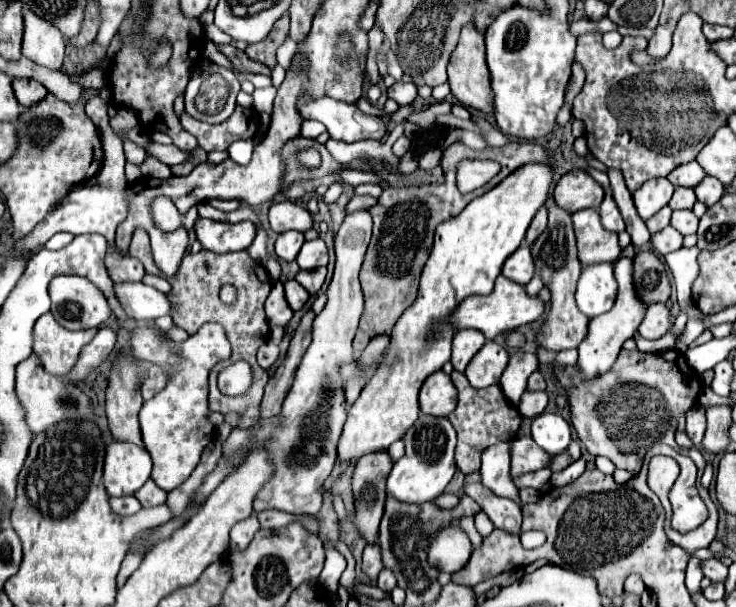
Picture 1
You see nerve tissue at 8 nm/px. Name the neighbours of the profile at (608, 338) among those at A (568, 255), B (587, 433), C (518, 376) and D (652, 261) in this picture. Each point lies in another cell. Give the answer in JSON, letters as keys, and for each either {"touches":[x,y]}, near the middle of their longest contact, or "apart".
{"A":{"touches":[586,334]},"B":{"touches":[597,375]},"C":"apart","D":{"touches":[634,287]}}

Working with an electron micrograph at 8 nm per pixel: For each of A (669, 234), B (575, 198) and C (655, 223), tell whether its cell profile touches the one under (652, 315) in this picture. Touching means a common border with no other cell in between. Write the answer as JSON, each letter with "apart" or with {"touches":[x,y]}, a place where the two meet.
{"A":"apart","B":"apart","C":"apart"}

